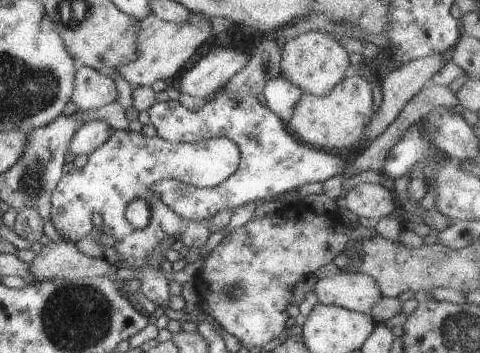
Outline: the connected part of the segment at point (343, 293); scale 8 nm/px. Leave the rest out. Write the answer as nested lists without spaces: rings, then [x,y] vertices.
[[[362,273],[336,274],[332,277],[317,279],[313,291],[317,302],[336,305],[359,313],[372,312],[372,307],[383,294],[378,282]]]

